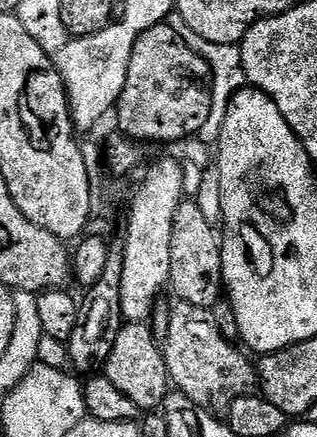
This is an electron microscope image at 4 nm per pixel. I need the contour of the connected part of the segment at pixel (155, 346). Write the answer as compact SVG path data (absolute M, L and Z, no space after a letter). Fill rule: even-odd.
M124 322L117 337L117 345L113 345L113 353L109 353L109 361L105 368L107 379L113 381L113 385L117 385L117 389L121 389L121 393L125 393L125 397L129 397L129 401L133 401L133 405L137 405L143 413L158 412L166 404L169 394L169 376L163 348L160 340L155 338L157 338L156 332L147 323Z

